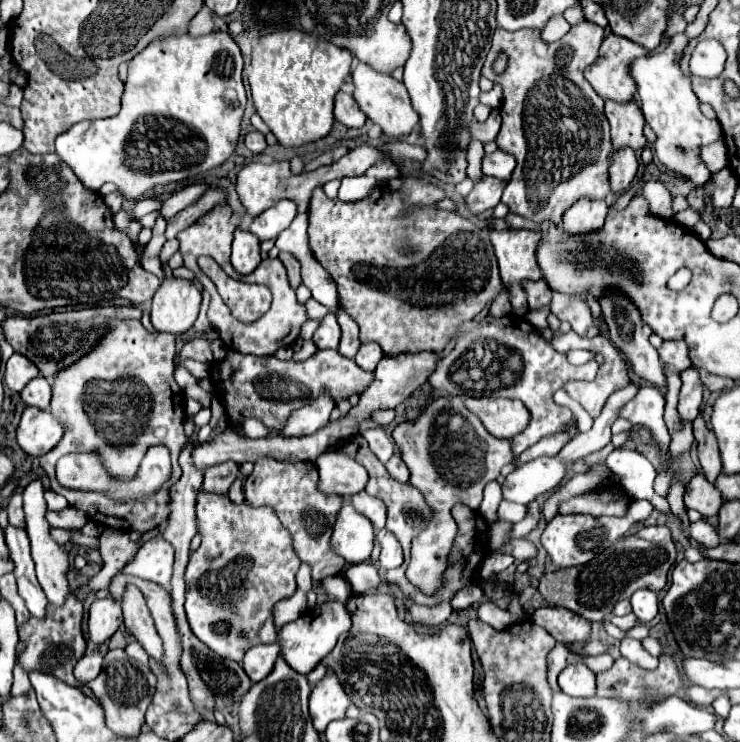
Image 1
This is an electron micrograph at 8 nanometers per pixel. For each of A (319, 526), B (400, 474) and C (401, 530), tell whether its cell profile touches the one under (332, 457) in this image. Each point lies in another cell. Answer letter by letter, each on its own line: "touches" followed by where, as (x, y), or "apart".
A: touches (318, 484)
B: apart
C: touches (362, 465)

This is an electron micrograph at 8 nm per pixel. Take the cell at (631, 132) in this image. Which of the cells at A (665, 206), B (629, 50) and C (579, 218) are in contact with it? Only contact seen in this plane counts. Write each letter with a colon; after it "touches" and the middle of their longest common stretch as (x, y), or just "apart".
A: apart
B: touches (618, 100)
C: apart

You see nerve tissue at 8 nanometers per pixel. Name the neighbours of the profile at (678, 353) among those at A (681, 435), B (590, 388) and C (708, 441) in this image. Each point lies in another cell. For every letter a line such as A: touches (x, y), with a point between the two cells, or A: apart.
A: touches (672, 368)
B: apart
C: apart

